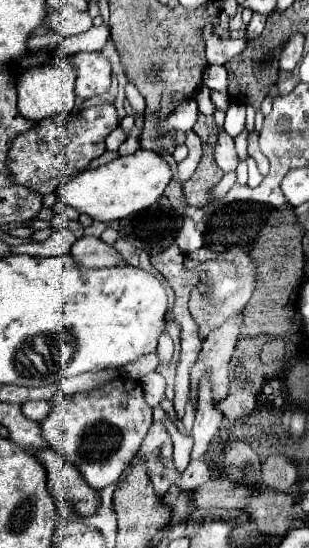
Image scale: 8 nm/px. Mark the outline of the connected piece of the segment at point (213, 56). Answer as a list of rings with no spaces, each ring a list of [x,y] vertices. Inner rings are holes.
[[[207,22],[204,29],[204,40],[206,44],[205,55],[209,64],[225,65],[229,59],[232,59],[241,53],[247,40],[240,39],[221,39],[211,31],[211,23]]]

